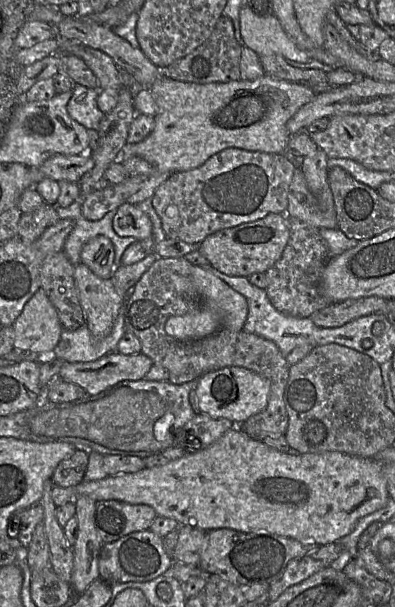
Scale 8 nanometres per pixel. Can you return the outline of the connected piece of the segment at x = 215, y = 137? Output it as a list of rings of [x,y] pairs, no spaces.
[[[162,72],[149,89],[158,107],[154,129],[143,141],[125,145],[118,160],[131,176],[192,170],[228,148],[283,154],[291,137],[286,127],[288,120],[316,95],[306,84],[277,79],[268,74],[255,80],[197,84],[173,80]]]

